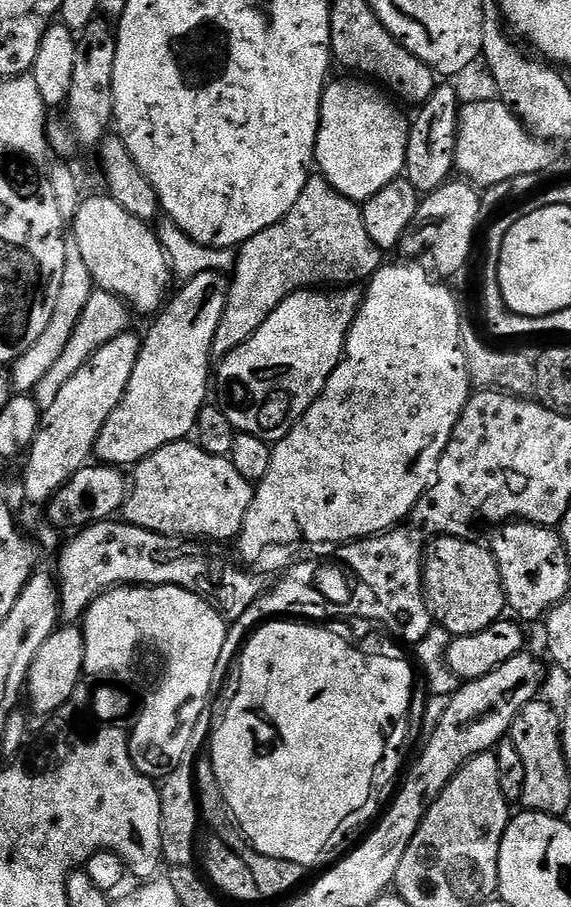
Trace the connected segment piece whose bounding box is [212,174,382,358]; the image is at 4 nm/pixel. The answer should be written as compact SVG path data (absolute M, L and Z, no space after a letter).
M319 174L309 175L302 194L298 194L298 202L274 226L254 234L240 245L236 258L236 266L230 273L228 301L226 310L222 310L222 322L218 322L218 330L214 330L212 343L213 357L222 358L230 354L242 342L274 314L274 310L290 294L298 290L312 290L317 286L356 286L367 281L382 267L382 251L374 244L366 232L361 205L355 200L346 198L330 186L330 182Z

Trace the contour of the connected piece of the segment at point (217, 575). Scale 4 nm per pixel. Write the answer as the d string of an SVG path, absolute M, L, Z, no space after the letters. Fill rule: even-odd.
M120 518L88 524L69 536L60 552L58 571L60 615L68 626L75 625L88 605L111 588L173 584L207 598L221 613L228 614L232 600L242 599L248 584L247 574L235 568L227 554L216 549L219 547L192 538L163 536Z

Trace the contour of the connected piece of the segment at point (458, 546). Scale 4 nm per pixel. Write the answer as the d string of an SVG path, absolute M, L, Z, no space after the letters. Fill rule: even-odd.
M437 536L435 540L429 543L424 553L424 594L428 597L428 607L432 609L432 614L437 625L446 629L452 638L465 636L466 634L478 634L482 630L490 627L495 620L501 619L506 612L506 601L504 599L504 587L502 578L498 570L498 562L492 557L491 547L475 544L475 539L465 538L463 536Z

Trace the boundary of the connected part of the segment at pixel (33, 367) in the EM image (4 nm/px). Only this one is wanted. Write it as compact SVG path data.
M68 236L64 240L66 242L66 266L63 267L62 282L59 286L58 299L50 324L46 326L44 335L38 338L37 342L34 342L26 354L16 360L10 370L11 387L19 395L33 393L38 382L50 371L54 363L58 362L59 355L65 350L78 318L81 317L82 310L86 308L90 294L94 291L92 275L89 272L89 267L86 266L86 262L82 259L82 252L78 249L75 237Z

